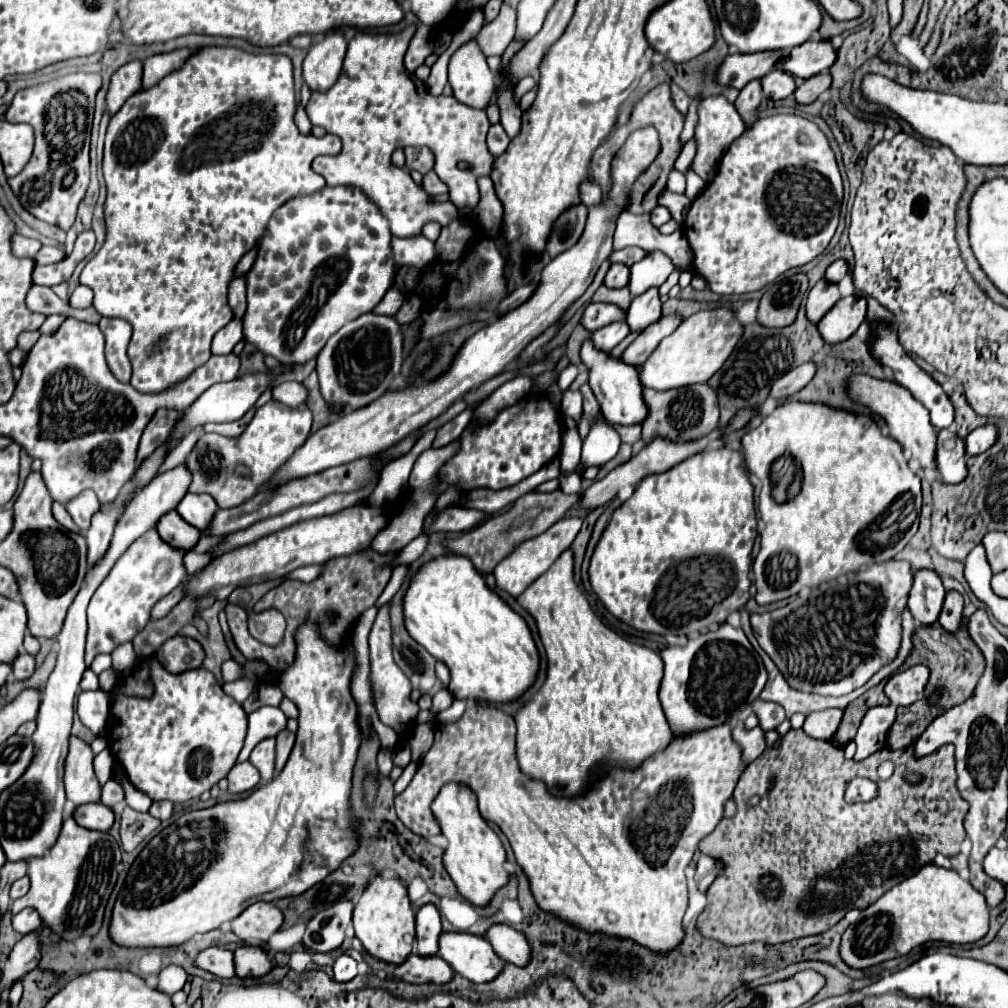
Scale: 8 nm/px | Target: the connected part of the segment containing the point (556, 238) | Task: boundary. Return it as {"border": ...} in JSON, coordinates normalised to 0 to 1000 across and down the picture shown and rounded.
{"border":[[[577,201],[567,203],[554,213],[554,217],[550,219],[548,229],[544,233],[544,239],[542,239],[546,257],[550,257],[552,253],[558,251],[560,241],[571,241],[573,239],[573,235],[579,229],[581,215],[583,215],[583,207]]]}

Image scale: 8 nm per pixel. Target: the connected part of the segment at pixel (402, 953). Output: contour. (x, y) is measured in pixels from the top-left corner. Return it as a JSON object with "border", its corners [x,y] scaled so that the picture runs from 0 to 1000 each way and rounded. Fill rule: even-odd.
{"border":[[[373,868],[353,896],[349,916],[353,930],[369,949],[395,957],[409,945],[407,930],[411,930],[411,902],[407,898],[405,884],[395,870],[381,872],[379,868]]]}

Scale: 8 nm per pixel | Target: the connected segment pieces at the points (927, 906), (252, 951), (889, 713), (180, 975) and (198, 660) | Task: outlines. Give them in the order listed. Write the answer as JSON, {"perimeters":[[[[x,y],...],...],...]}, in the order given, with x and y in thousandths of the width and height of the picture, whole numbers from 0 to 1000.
{"perimeters":[[[[927,856],[915,860],[907,870],[879,884],[869,896],[855,904],[849,918],[843,918],[835,928],[835,951],[849,961],[859,961],[875,953],[899,947],[909,938],[919,934],[937,936],[966,936],[980,924],[980,898],[972,884],[962,874],[954,872],[946,862],[937,862]]],[[[242,938],[232,943],[236,969],[262,969],[270,963],[270,951],[260,939]]],[[[865,701],[857,709],[857,715],[851,721],[849,727],[849,747],[847,753],[853,755],[865,749],[867,745],[875,743],[879,737],[883,717],[887,717],[889,711],[889,701]]],[[[167,957],[157,965],[157,983],[171,987],[175,983],[179,983],[185,975],[185,963],[177,957]]],[[[175,630],[175,632],[169,632],[169,636],[165,636],[155,646],[155,652],[169,668],[181,668],[187,664],[200,662],[200,656],[204,650],[200,640],[194,634]]]]}

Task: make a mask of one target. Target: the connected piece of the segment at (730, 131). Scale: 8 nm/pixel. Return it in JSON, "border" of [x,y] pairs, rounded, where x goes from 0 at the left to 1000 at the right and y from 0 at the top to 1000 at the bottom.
{"border":[[[704,94],[704,96],[700,96],[692,104],[692,116],[694,116],[694,120],[692,120],[690,132],[688,132],[688,136],[692,140],[692,150],[690,150],[690,156],[687,160],[687,170],[690,174],[694,174],[698,180],[704,180],[708,176],[708,172],[710,172],[710,166],[712,166],[716,154],[724,146],[726,138],[736,134],[740,124],[736,122],[736,116],[730,110],[730,106],[718,94]]]}

